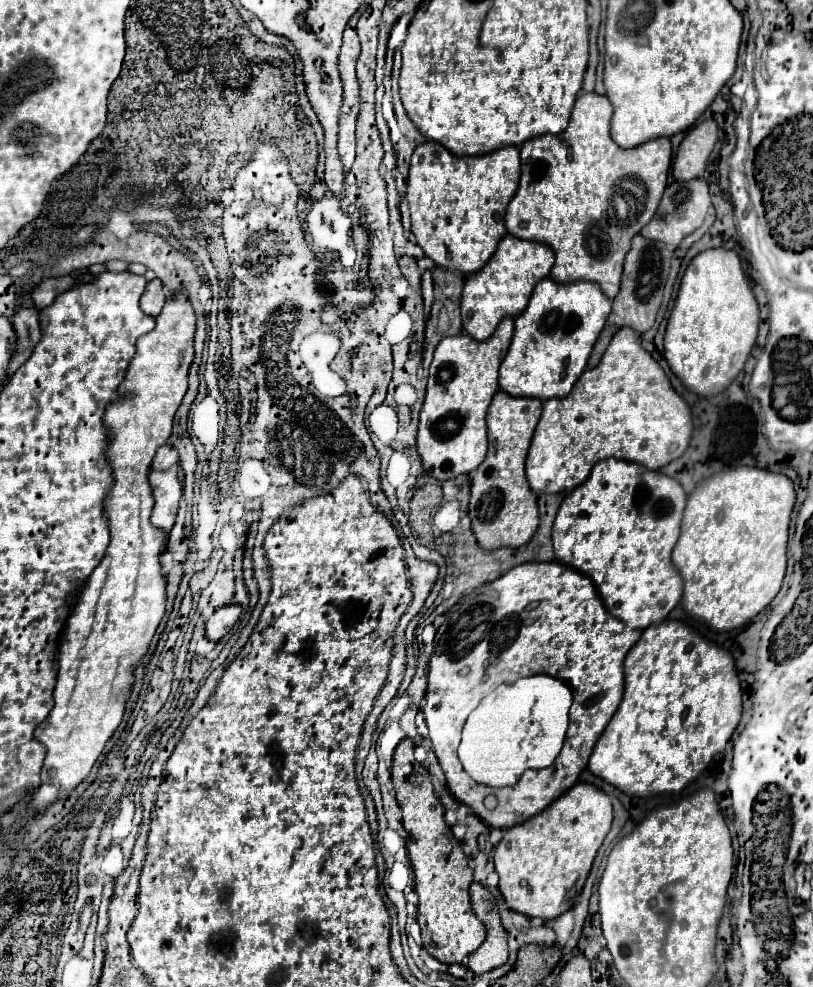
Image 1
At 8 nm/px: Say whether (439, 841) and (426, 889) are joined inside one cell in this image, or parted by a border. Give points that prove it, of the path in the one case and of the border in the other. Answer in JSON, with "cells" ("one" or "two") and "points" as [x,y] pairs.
{"cells":"one","points":[[437,848],[427,873]]}

